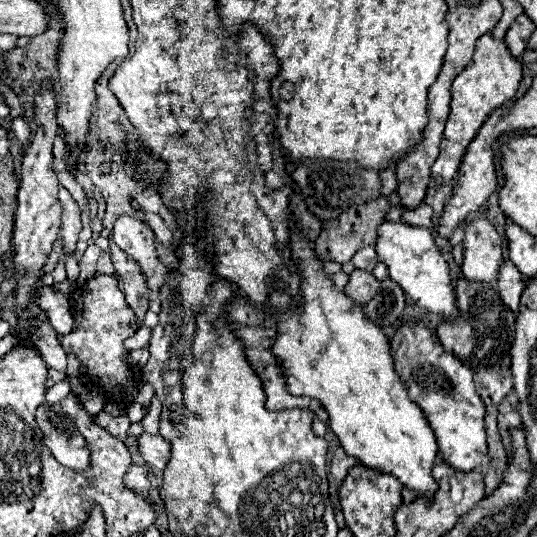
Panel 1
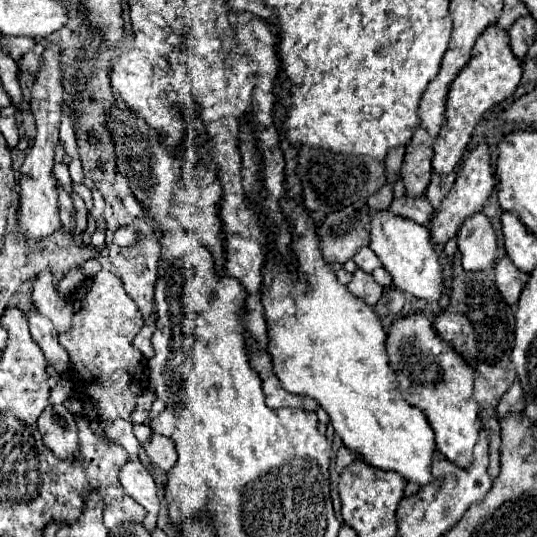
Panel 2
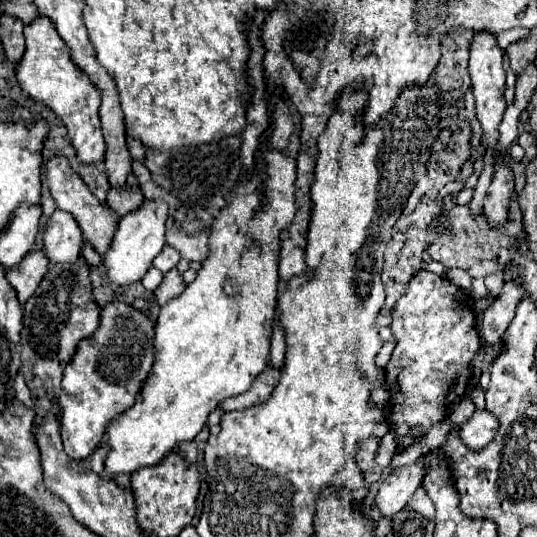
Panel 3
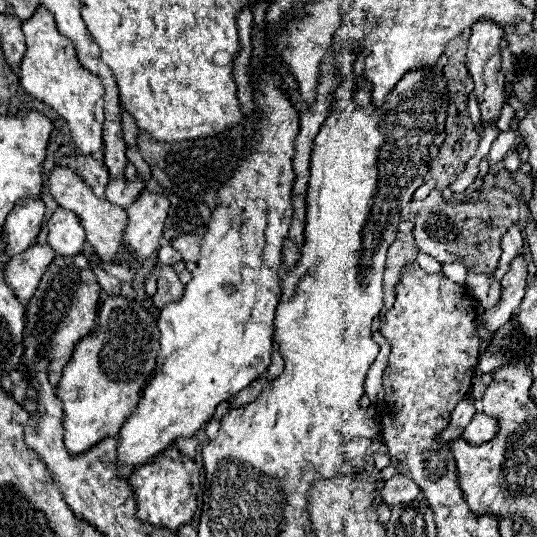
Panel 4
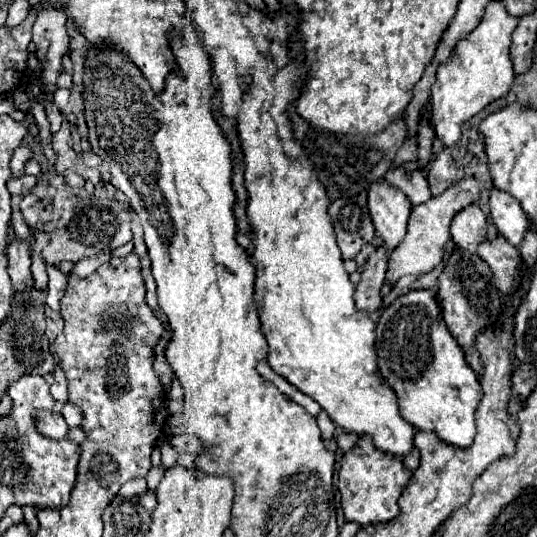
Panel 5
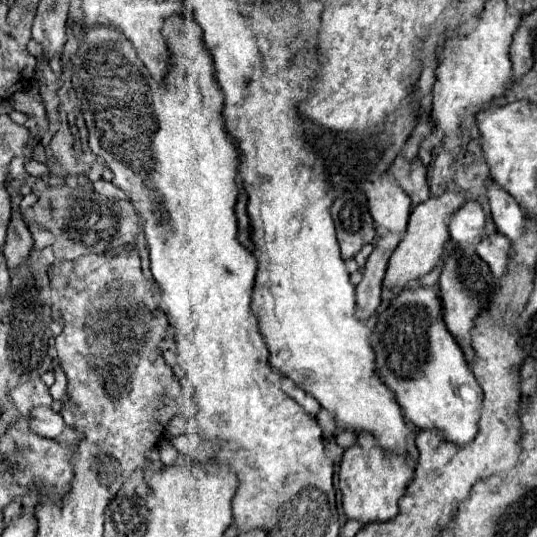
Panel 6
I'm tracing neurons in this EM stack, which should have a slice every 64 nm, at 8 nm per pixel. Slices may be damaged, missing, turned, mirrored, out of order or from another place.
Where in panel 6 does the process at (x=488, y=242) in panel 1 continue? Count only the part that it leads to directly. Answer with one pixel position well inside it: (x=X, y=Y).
(x=466, y=223)

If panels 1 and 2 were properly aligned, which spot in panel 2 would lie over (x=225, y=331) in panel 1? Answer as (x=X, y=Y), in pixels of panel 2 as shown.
(x=225, y=331)

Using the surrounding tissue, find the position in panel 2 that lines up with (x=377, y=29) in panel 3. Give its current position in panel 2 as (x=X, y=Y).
(x=159, y=29)

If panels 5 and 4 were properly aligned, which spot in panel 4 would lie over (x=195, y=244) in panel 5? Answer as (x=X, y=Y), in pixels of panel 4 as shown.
(x=341, y=244)

